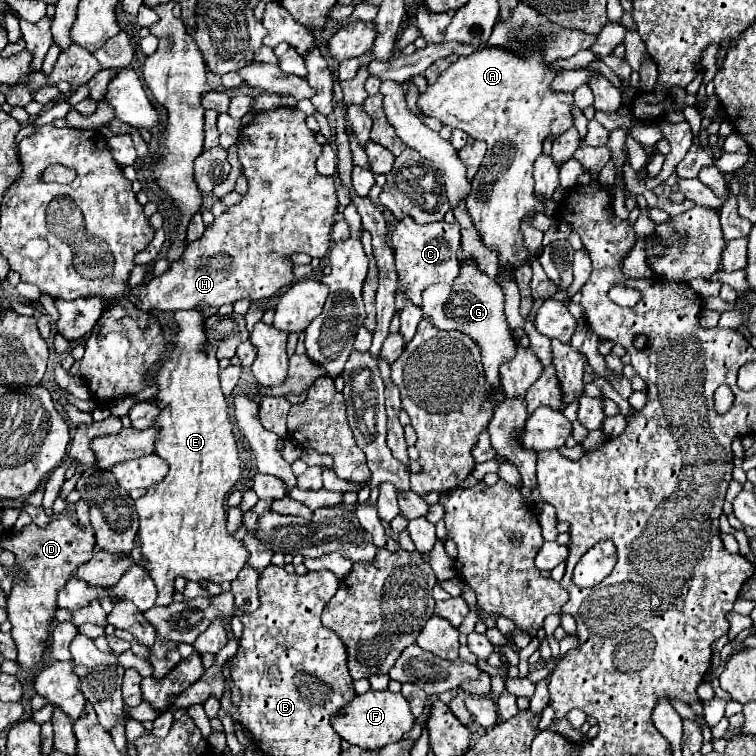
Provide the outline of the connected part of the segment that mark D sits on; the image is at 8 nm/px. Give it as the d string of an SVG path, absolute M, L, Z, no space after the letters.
M53 517L51 525L37 527L27 525L21 533L9 531L3 539L3 549L15 553L17 565L27 571L27 579L15 579L11 595L7 599L7 613L13 625L11 635L17 645L17 663L21 669L33 669L41 663L47 651L49 627L57 611L57 593L67 585L79 565L93 557L95 533L91 527L79 527L69 517Z

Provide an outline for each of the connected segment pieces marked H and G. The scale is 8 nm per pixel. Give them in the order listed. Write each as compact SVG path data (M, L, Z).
M277 107L269 113L259 115L247 127L241 129L237 139L239 161L242 174L249 189L241 201L229 207L223 215L215 217L211 225L205 227L201 239L185 243L181 259L173 261L171 267L159 275L151 277L139 287L131 289L131 301L145 311L179 311L179 309L203 309L221 307L237 299L259 301L275 295L281 287L293 283L293 265L287 259L293 253L307 253L311 257L325 257L331 247L331 227L337 213L337 189L335 177L319 175L315 161L321 153L321 145L315 141L313 131L305 125L305 113L293 107Z
M473 257L461 261L461 271L449 285L431 285L423 293L423 315L429 317L439 329L445 331L461 331L469 335L481 349L481 363L485 367L485 377L489 383L489 401L497 407L507 397L501 389L499 365L513 359L517 351L517 343L511 335L511 327L505 317L505 293L495 279L491 279Z

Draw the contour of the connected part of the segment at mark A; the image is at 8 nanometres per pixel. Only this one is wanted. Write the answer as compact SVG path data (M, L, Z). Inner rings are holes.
M483 47L467 57L459 57L449 69L441 73L437 83L429 85L429 89L419 97L419 109L425 115L433 115L441 123L463 129L469 137L487 143L491 163L483 163L473 177L473 189L467 197L467 209L483 241L489 247L497 249L497 253L501 255L501 265L511 263L513 267L519 267L527 261L525 247L521 245L519 223L527 213L539 209L541 205L535 199L533 191L533 163L541 155L541 143L547 137L557 137L573 127L573 95L551 89L551 81L561 71L565 69L553 69L551 63L543 63L541 51L533 55L521 55L505 47Z

